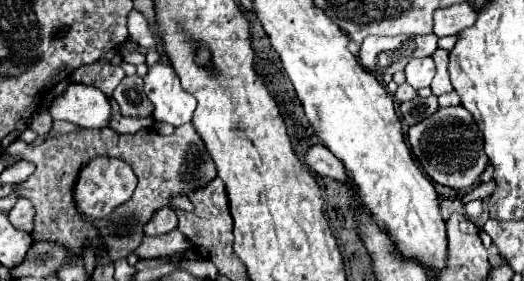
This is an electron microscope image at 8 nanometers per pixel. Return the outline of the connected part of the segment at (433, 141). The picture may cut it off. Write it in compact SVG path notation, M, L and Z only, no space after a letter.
M464 106L440 108L436 114L408 130L408 142L424 172L442 186L468 190L474 184L478 184L480 174L488 166L482 132L478 130L472 114Z

